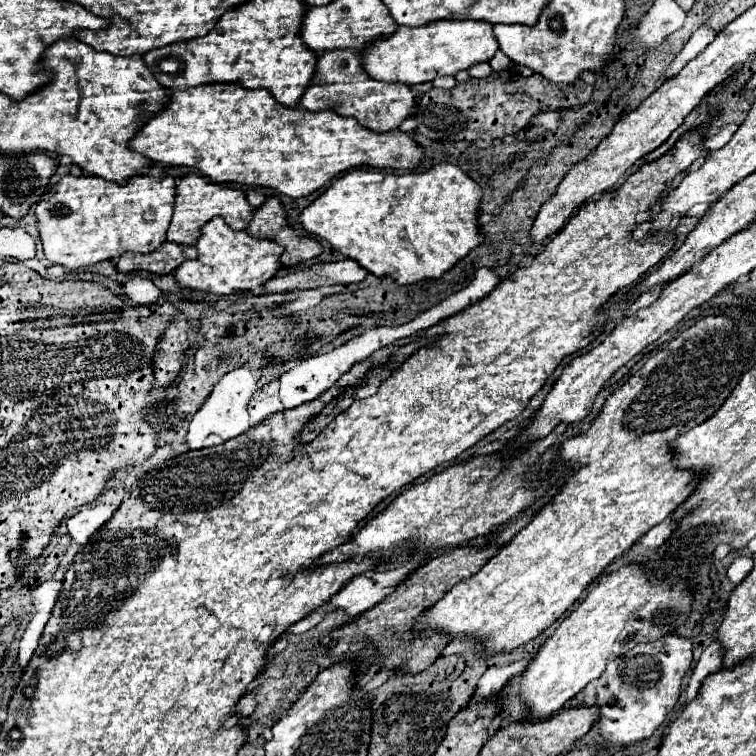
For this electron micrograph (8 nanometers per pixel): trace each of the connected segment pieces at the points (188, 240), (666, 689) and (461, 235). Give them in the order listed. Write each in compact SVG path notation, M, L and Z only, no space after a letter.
M188 173L180 177L176 185L176 201L174 201L174 215L168 227L168 241L182 245L196 245L200 227L216 215L220 215L232 229L244 229L252 219L252 211L254 207L248 205L244 191L232 189L228 185L218 185L208 177L196 173Z
M666 635L652 643L640 643L634 649L630 649L628 653L624 653L622 657L616 657L614 661L610 661L608 667L604 669L604 673L600 675L600 679L588 683L578 693L578 697L576 697L576 699L580 699L578 705L598 707L600 715L598 715L596 727L598 727L602 743L606 747L636 745L636 743L644 741L646 737L650 737L664 723L670 709L676 705L676 701L680 697L680 683L682 683L682 677L686 675L686 671L690 669L690 663L692 663L692 643L684 637Z
M436 163L424 173L386 175L382 171L352 169L340 175L318 199L302 209L298 221L304 231L328 241L342 255L358 261L376 277L392 275L396 283L410 285L422 279L436 279L448 271L470 249L482 243L476 211L482 191L464 171L452 163Z

